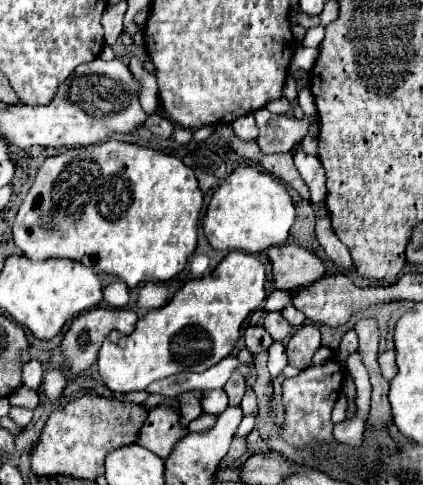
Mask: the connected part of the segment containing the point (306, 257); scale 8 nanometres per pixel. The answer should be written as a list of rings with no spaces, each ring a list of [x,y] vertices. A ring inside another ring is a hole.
[[[280,245],[270,247],[268,259],[272,261],[274,285],[280,291],[296,291],[312,285],[324,275],[324,265],[318,255],[300,245]]]

